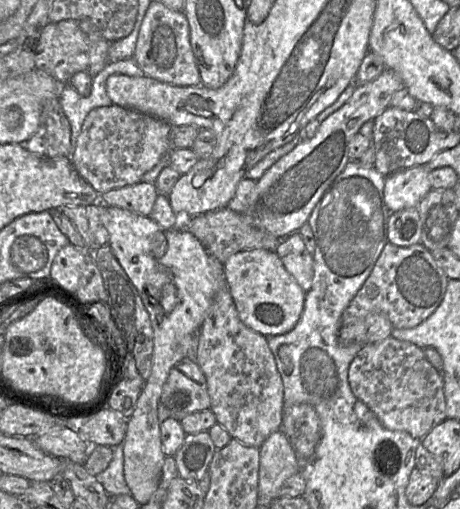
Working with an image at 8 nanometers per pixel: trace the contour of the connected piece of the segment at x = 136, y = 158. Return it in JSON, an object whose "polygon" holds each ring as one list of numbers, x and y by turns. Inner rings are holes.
{"polygon":[[114,104,97,107,87,114,83,122,70,155,71,163,77,173,100,195,112,189,134,185,141,181,143,175,151,170,167,151,174,150,170,145,170,130,171,125,167,122,133,109]]}

